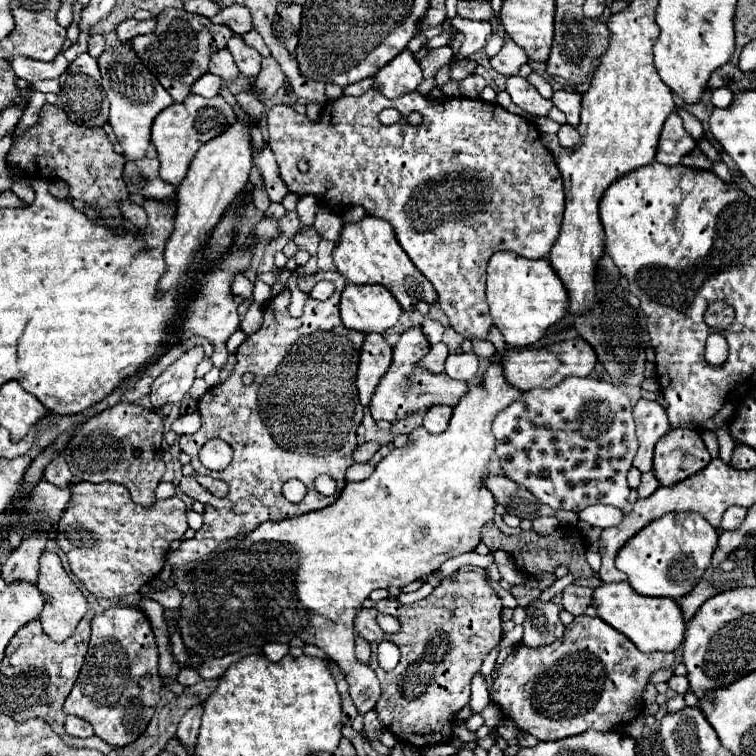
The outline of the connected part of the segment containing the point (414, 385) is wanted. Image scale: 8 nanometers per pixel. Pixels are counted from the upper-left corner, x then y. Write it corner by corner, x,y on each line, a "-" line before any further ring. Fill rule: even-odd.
411,328
407,330
397,346
393,348
393,362
387,370
387,374
379,380
369,410
375,422
387,420
391,424
407,418
409,414
429,408
433,404
447,404
447,406
457,406
457,402
467,394
467,384
463,380
453,380
447,374
431,374
429,370
417,366
417,362
429,352
429,342
425,340
421,328

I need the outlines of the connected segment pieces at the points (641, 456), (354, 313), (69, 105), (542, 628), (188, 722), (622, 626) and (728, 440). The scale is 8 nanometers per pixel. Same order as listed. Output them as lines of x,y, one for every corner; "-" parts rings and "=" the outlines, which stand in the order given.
639,400
633,408
633,416
639,438
639,450
633,460
633,466
641,472
649,472
653,468
653,448
657,440
671,430
671,426
665,408
659,402
=
347,284
341,294
341,320
349,330
381,334
395,326
399,316
401,306
393,294
379,284
=
89,54
77,56
71,66
67,68
67,74
61,76
61,92
57,96
57,104
65,110
69,120
73,124
81,124
83,128
95,128
95,126
105,126
109,120
109,100
103,92
101,86
101,74
97,60
91,58
=
535,600
527,610
523,626
525,626
523,644
529,648
553,644
563,636
565,630
565,626
559,620
559,608
551,600
549,602
=
197,704
195,708
191,708
191,710
181,718
179,728
177,728
177,740
179,740
181,746
187,750
187,754
195,754
201,710
203,710
203,704
=
617,582
617,584
601,584
593,590
593,600
591,604
597,610
597,616
605,620
609,626
625,634
641,652
675,652
685,634
685,622
683,614
677,606
675,600
669,598
649,598
637,594
627,582
=
721,428
721,432
717,432
717,440
719,440
721,458
729,464
729,458
731,458
731,452
733,452
733,438
725,436
725,428

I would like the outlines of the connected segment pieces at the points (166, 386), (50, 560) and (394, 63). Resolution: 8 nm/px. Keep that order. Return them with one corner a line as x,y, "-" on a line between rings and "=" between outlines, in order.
195,346
193,350
185,352
175,364
171,364
159,378
155,378
155,382
151,384
151,394
155,394
155,398
151,396
153,400
153,408
159,410
167,400
165,400
165,390
169,390
169,404
175,404
175,402
181,402
193,380
195,380
195,368
197,364
203,360
203,348
201,346
=
43,552
41,558
39,558
39,564
41,564
41,570
39,570
37,588
39,588
39,592
45,594
45,608
43,608
43,612
41,612
41,616
39,616
39,622
41,622
41,626
43,626
43,632
45,632
51,640
63,642
63,640
67,640
67,638
75,632
79,620
81,620
81,618
85,616
85,612
89,610
89,604
87,604
85,596
81,594
81,590
73,584
73,580
71,580
71,578
67,576
67,572
63,570
61,560
59,560
57,554
53,554
53,552
=
403,50
375,76
375,88
387,98
397,98
417,90
423,82
423,72
411,50

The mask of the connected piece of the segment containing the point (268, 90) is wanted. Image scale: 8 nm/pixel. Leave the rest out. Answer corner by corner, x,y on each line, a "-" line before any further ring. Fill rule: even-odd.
273,56
263,58
261,62
261,71
259,76
255,78
255,86
261,88
261,102
267,102
273,94
277,92
277,88
285,84
285,74
281,72
281,66
277,64
277,60
273,60

